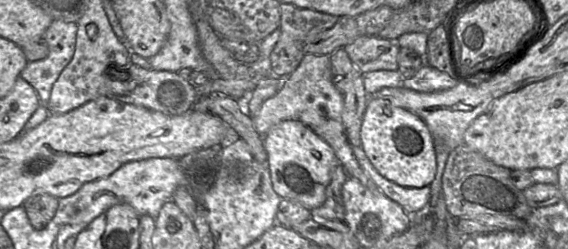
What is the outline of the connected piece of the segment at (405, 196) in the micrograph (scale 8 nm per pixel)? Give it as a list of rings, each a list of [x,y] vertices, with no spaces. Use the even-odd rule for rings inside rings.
[[[362,146],[352,147],[361,168],[375,185],[391,200],[398,203],[406,213],[416,213],[430,200],[430,187],[403,187],[383,177],[372,165]]]

